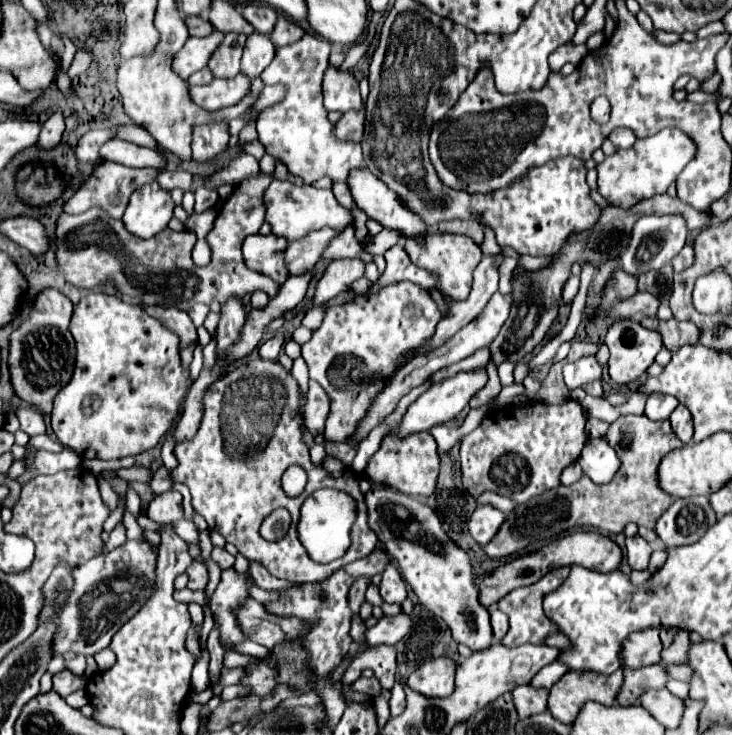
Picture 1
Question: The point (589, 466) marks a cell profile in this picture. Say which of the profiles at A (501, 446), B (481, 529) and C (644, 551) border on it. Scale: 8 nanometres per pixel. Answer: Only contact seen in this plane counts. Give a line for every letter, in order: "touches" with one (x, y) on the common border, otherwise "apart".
A: touches (582, 449)
B: apart
C: apart

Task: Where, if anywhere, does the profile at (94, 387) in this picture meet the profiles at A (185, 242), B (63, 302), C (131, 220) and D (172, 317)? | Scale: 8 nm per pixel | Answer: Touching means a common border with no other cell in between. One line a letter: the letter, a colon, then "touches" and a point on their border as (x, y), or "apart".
A: touches (125, 299)
B: touches (74, 359)
C: apart
D: touches (161, 322)

